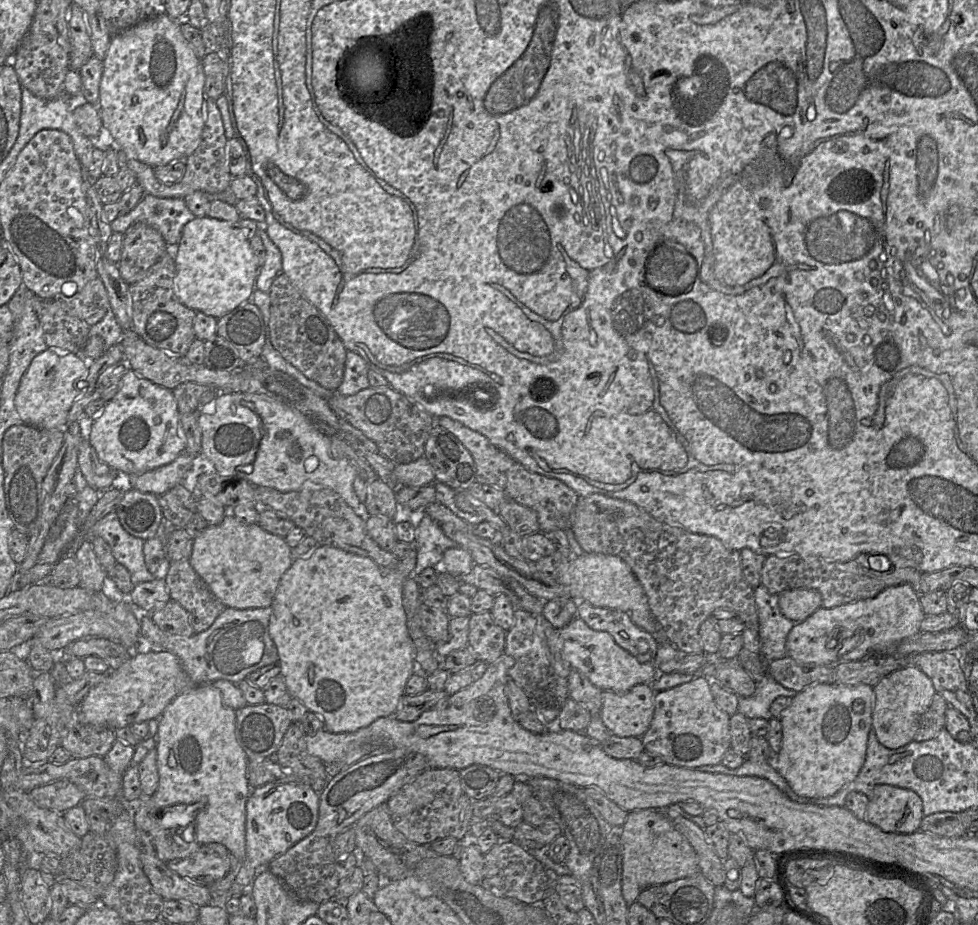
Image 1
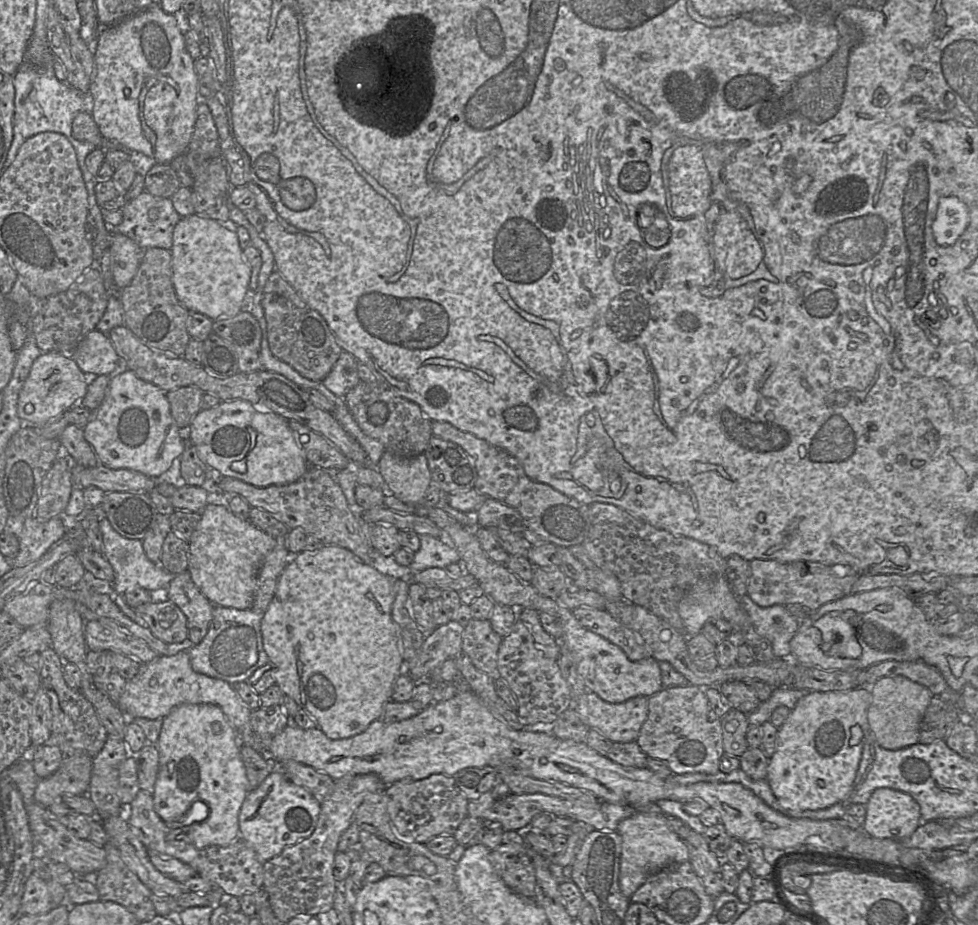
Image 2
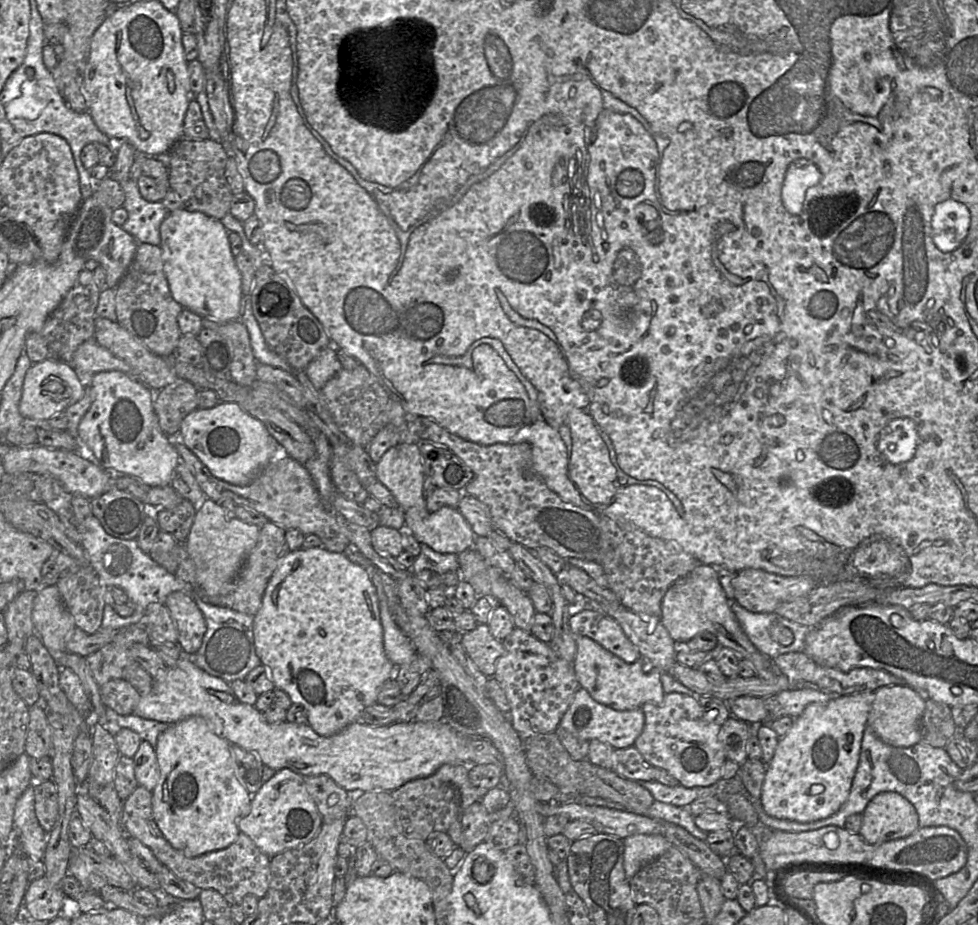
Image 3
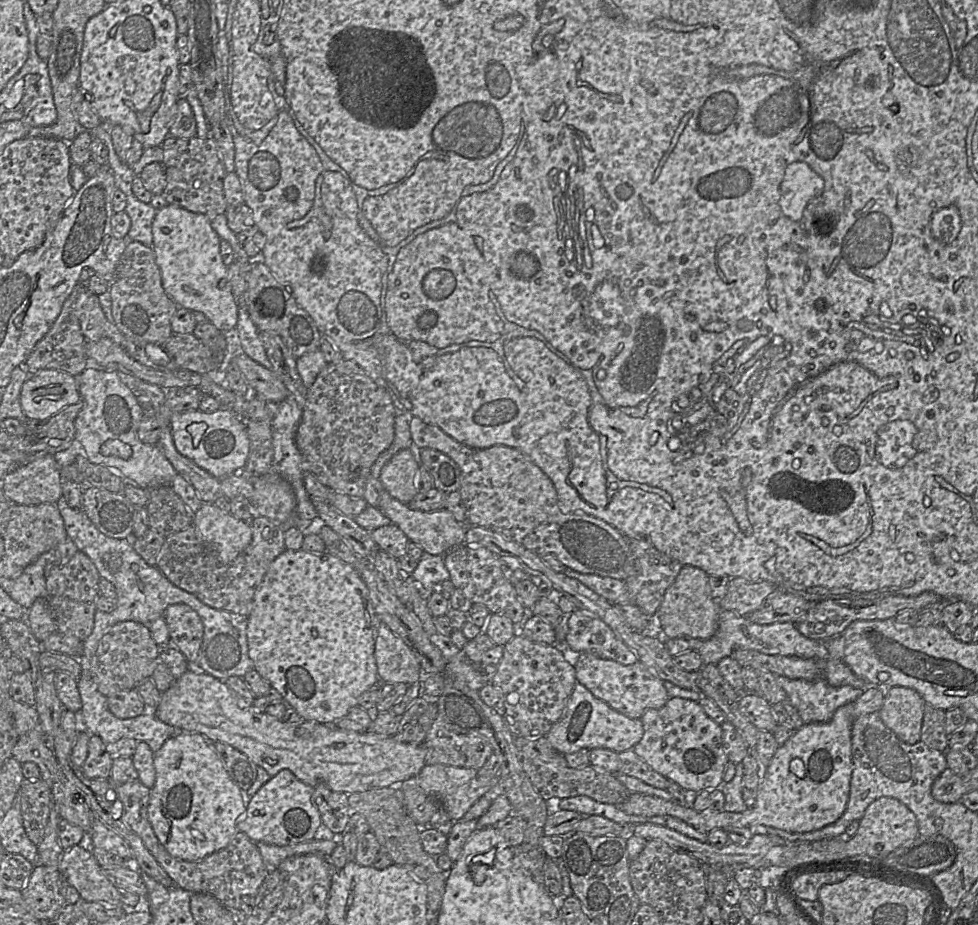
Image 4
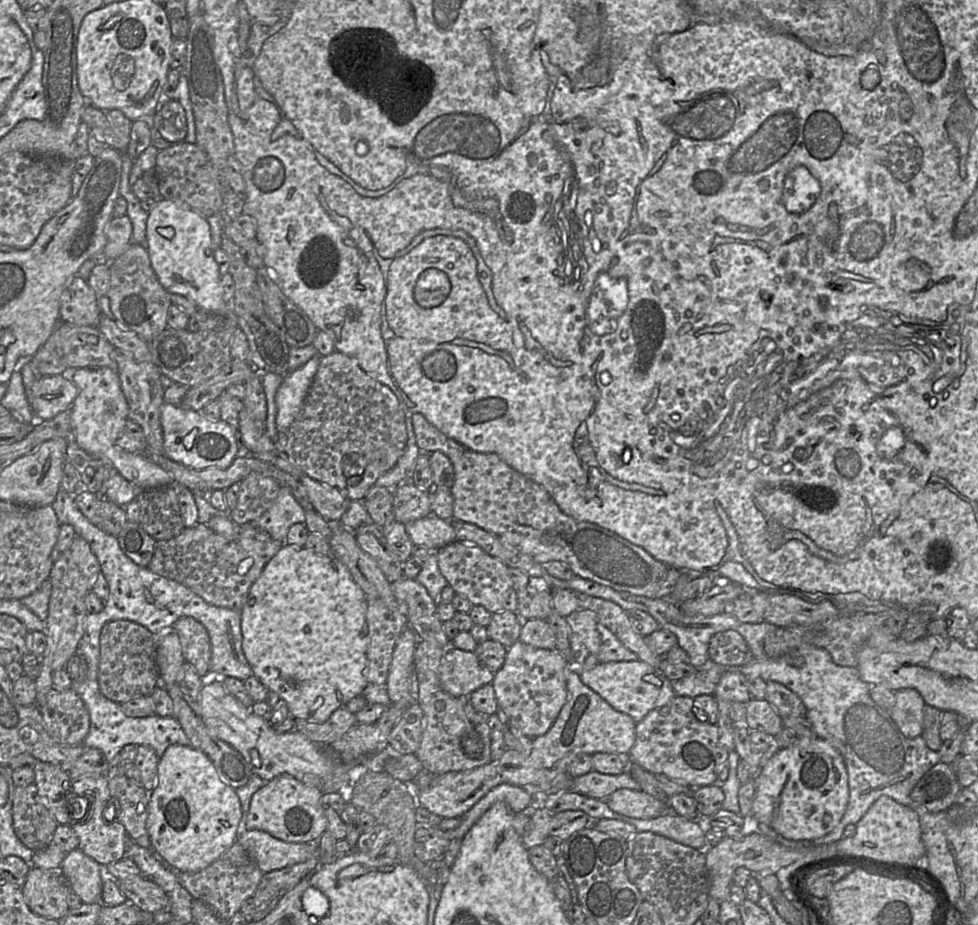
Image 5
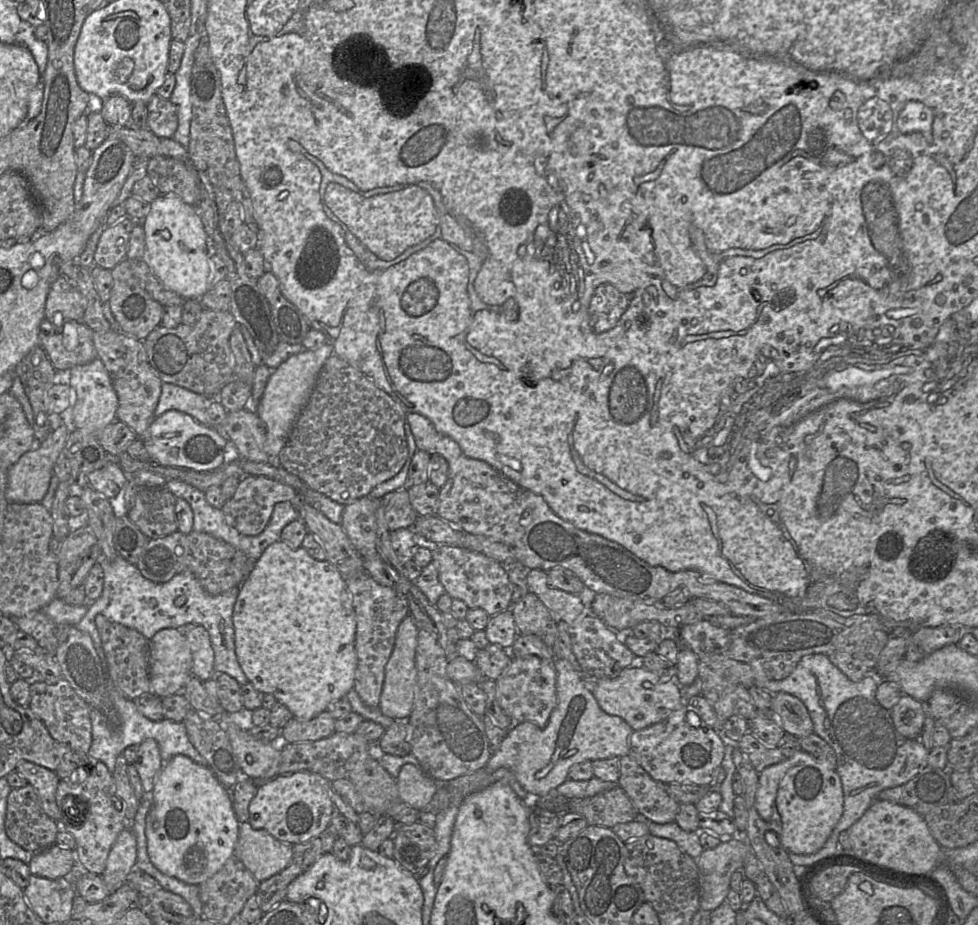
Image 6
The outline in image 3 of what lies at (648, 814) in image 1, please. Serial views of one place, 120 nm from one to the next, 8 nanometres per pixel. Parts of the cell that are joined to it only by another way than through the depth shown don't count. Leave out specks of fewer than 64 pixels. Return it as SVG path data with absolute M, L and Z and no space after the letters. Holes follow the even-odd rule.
M637 834L624 839L624 870L631 880L647 863L665 853L670 842L662 834Z

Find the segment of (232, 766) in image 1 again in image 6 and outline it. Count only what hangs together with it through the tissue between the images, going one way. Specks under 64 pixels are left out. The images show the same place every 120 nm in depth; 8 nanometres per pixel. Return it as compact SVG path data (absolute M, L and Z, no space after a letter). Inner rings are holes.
M182 754L163 767L146 823L148 854L159 871L186 884L202 884L234 855L239 828L230 793L210 767Z

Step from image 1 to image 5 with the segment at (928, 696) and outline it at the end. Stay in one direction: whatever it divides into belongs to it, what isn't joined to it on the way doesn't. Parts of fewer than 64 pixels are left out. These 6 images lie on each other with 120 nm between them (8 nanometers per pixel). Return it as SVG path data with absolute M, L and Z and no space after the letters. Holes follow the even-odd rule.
M906 688L895 692L895 703L889 713L906 738L921 736L925 704L922 696L915 689Z

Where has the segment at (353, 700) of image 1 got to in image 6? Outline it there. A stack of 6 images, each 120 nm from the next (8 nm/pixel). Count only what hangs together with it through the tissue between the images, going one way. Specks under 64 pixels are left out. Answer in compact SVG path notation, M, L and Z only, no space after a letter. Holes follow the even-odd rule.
M279 540L266 548L239 587L233 625L237 660L249 682L258 691L272 694L293 717L311 720L353 688L356 618L346 580L329 561L312 558L302 546L293 548Z

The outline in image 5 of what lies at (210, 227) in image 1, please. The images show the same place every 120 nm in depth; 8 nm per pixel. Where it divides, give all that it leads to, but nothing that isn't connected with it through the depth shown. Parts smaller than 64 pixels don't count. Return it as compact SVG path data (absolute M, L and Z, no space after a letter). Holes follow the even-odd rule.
M161 199L149 213L145 247L154 273L168 293L190 299L209 314L232 313L231 305L223 300L221 275L214 259L210 226L205 217L181 202Z

